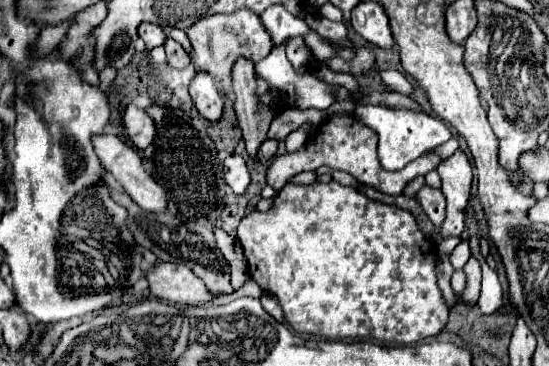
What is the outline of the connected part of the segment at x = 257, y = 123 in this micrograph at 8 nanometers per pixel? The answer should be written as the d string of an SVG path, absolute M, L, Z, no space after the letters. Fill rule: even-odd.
M239 59L233 67L233 89L235 89L235 113L243 131L245 147L255 159L259 145L265 141L269 125L275 113L269 107L257 105L255 97L255 71L253 63Z

